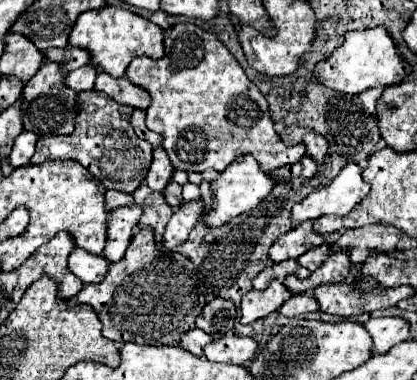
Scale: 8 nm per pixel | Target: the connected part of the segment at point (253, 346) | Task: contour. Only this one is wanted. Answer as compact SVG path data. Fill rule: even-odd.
M225 334L211 344L205 346L205 358L211 362L229 362L229 364L243 364L251 360L257 352L257 340L249 336Z

